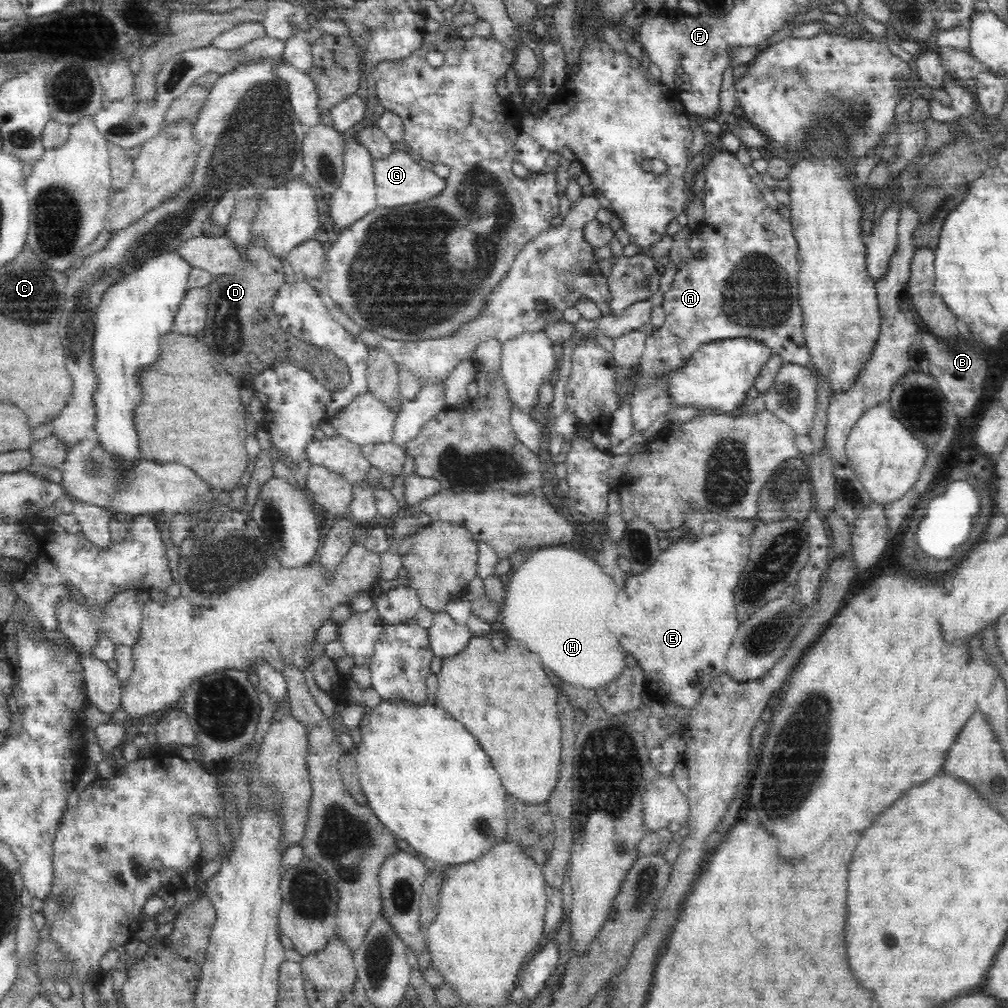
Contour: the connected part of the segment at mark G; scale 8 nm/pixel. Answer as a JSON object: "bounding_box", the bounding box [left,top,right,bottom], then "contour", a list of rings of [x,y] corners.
{"bounding_box":[370,148,444,209],"contour":[[[392,148],[388,154],[378,158],[371,157],[370,169],[372,169],[376,204],[385,209],[426,200],[444,188],[444,179],[441,176],[416,162],[416,159],[402,148],[400,150]]]}

